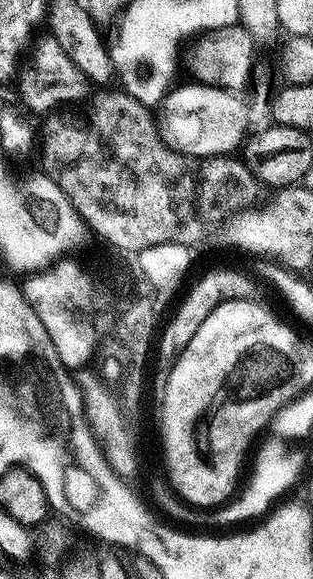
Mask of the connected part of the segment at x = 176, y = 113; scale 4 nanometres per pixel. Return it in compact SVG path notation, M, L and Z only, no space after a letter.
M188 81L185 87L173 86L168 96L159 104L158 126L160 135L183 155L207 157L233 154L245 142L244 130L249 130L245 100L239 94L207 87L205 83Z

